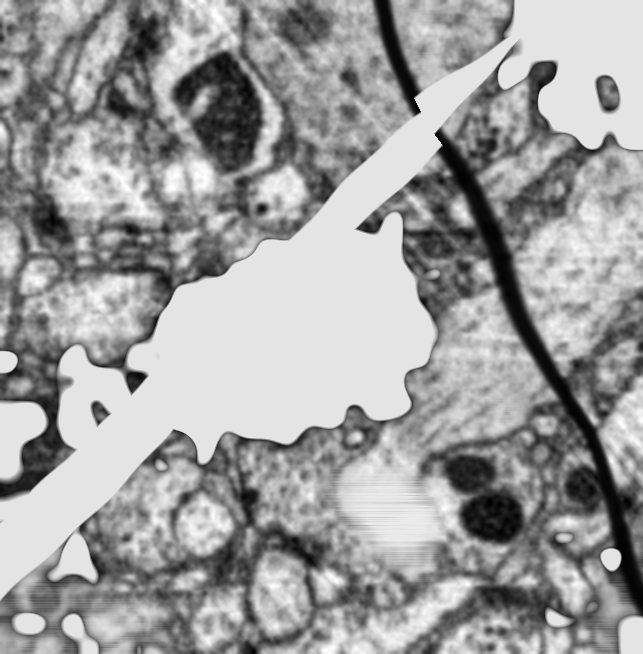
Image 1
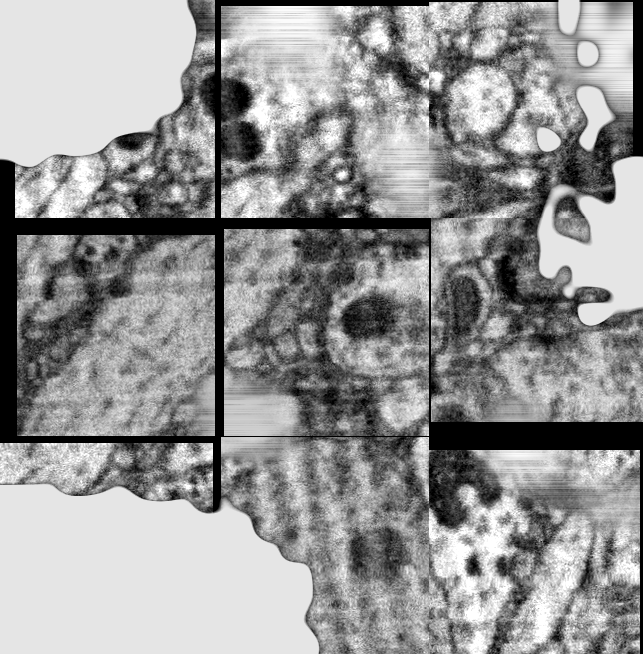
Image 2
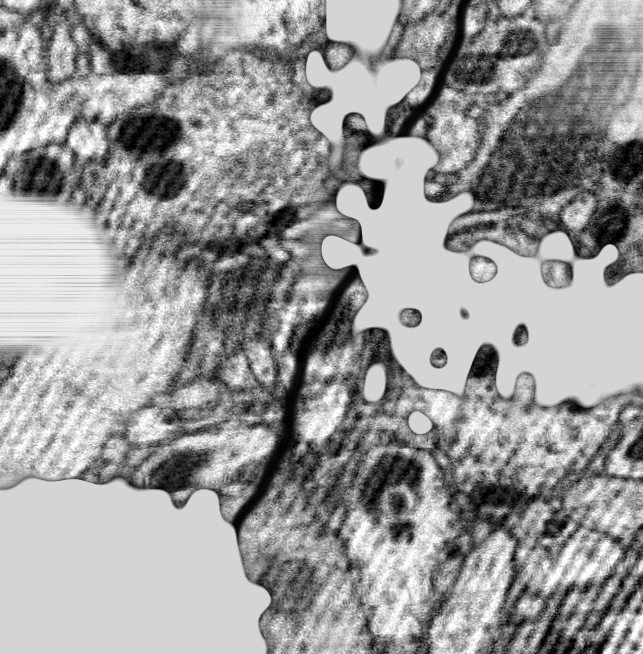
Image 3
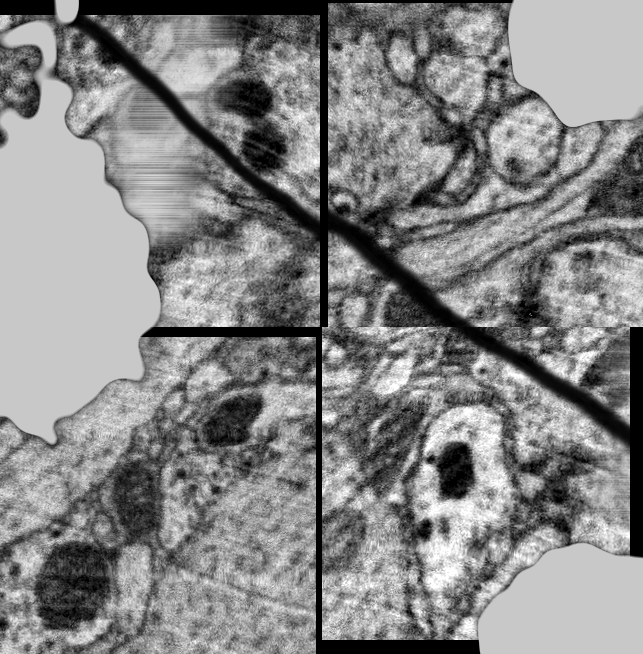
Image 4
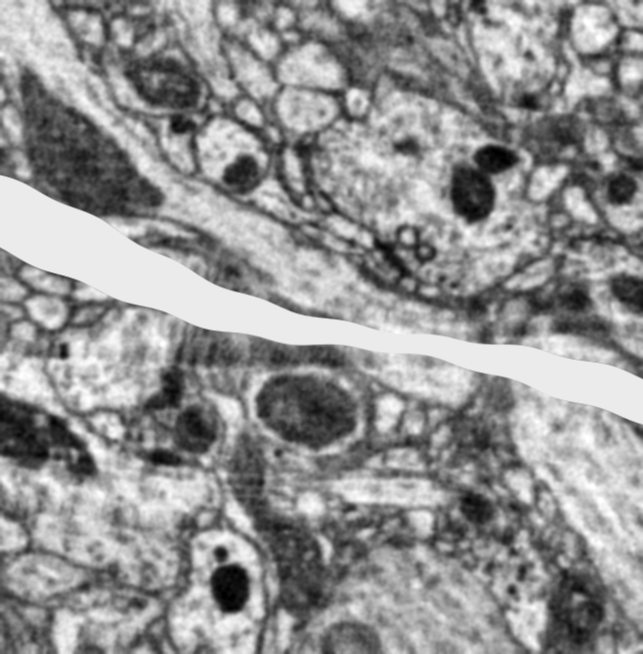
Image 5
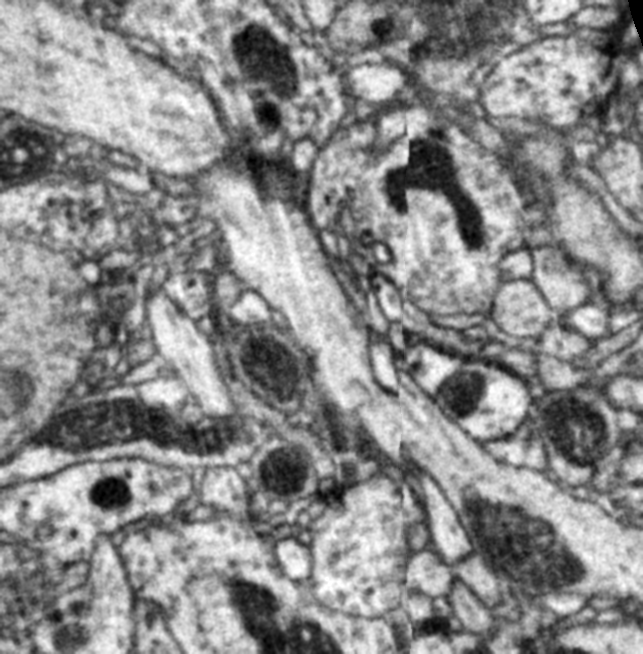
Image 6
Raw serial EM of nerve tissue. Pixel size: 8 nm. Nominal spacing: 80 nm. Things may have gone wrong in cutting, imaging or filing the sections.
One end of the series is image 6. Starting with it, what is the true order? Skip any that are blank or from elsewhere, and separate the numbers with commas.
6, 5, 4, 3, 2, 1

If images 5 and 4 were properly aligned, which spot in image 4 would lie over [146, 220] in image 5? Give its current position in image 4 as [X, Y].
[610, 213]

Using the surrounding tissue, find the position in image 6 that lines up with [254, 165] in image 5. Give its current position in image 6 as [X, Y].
[468, 376]

